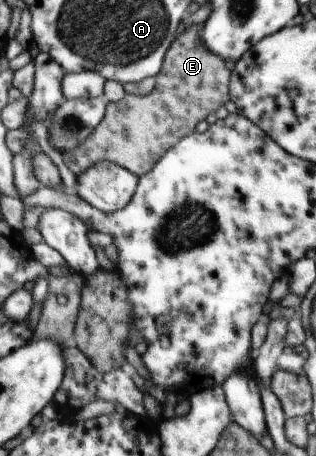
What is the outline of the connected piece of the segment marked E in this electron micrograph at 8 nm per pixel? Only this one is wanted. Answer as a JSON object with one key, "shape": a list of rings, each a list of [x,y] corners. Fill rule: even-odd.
{"shape":[[[201,24],[190,26],[178,36],[166,52],[161,72],[155,77],[150,94],[125,93],[115,102],[107,102],[105,114],[92,132],[78,146],[60,152],[66,168],[75,176],[98,161],[125,167],[140,179],[177,140],[194,130],[194,126],[228,102],[228,76],[224,61],[201,43]]]}

